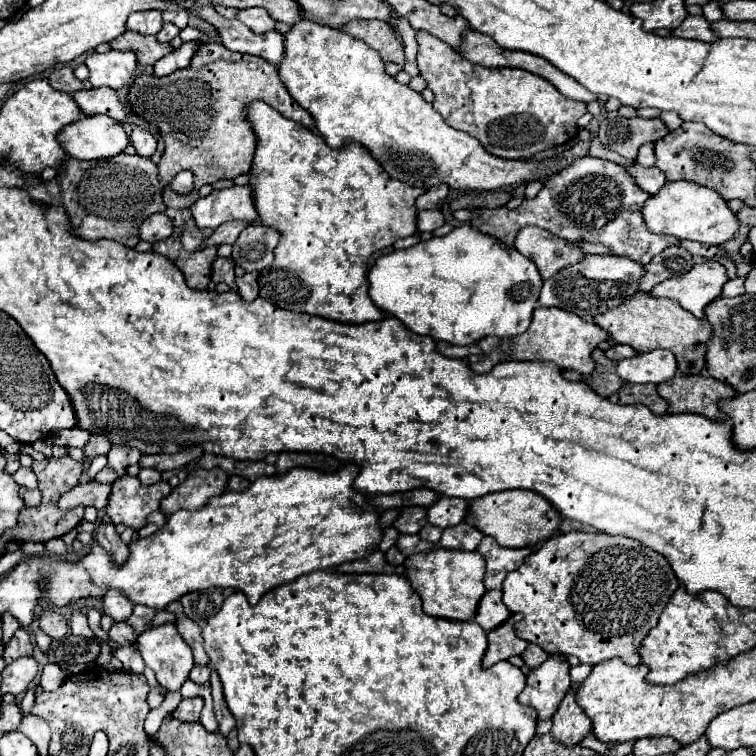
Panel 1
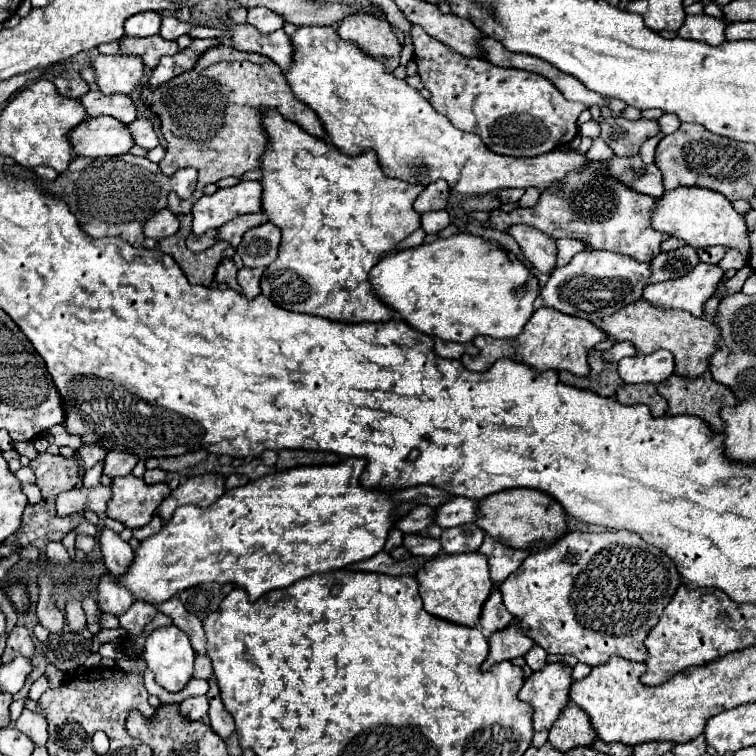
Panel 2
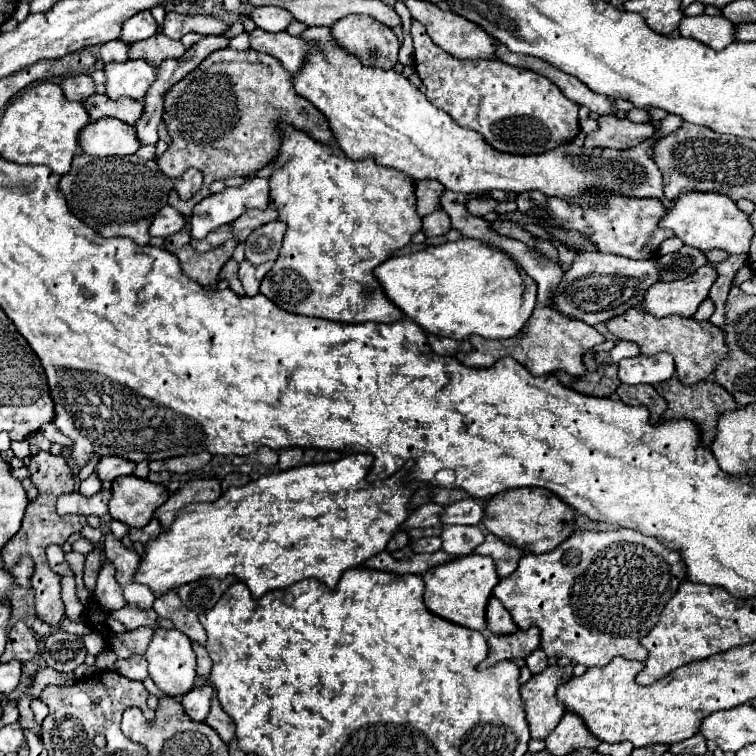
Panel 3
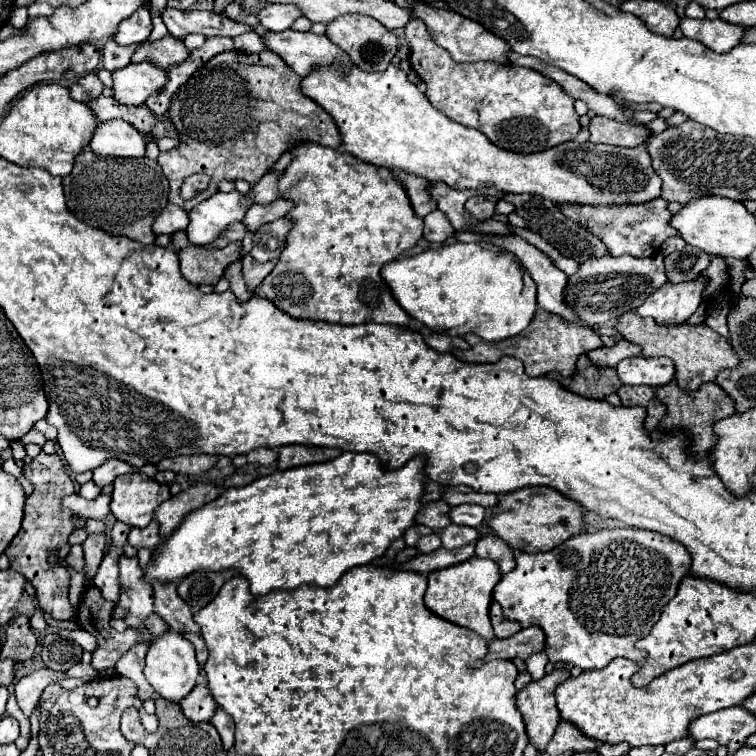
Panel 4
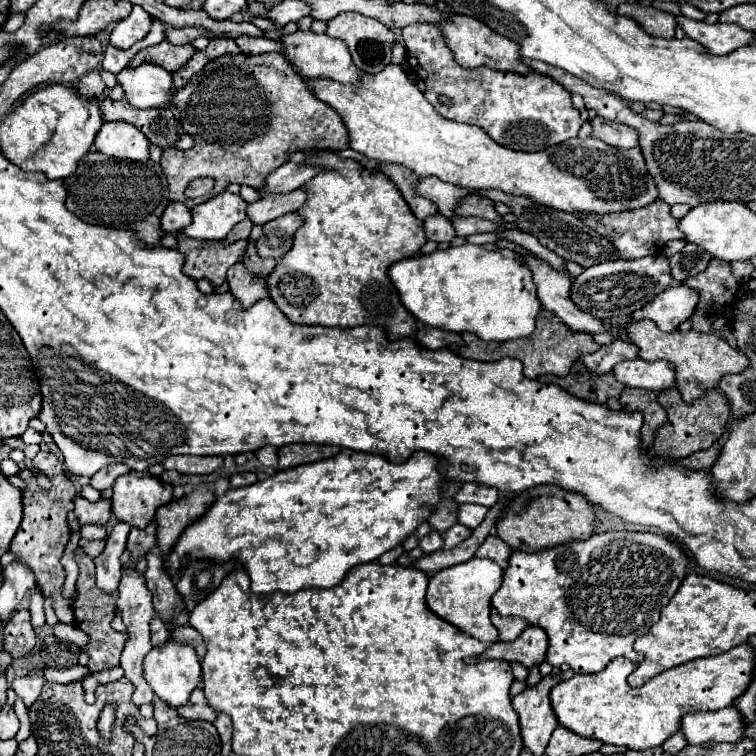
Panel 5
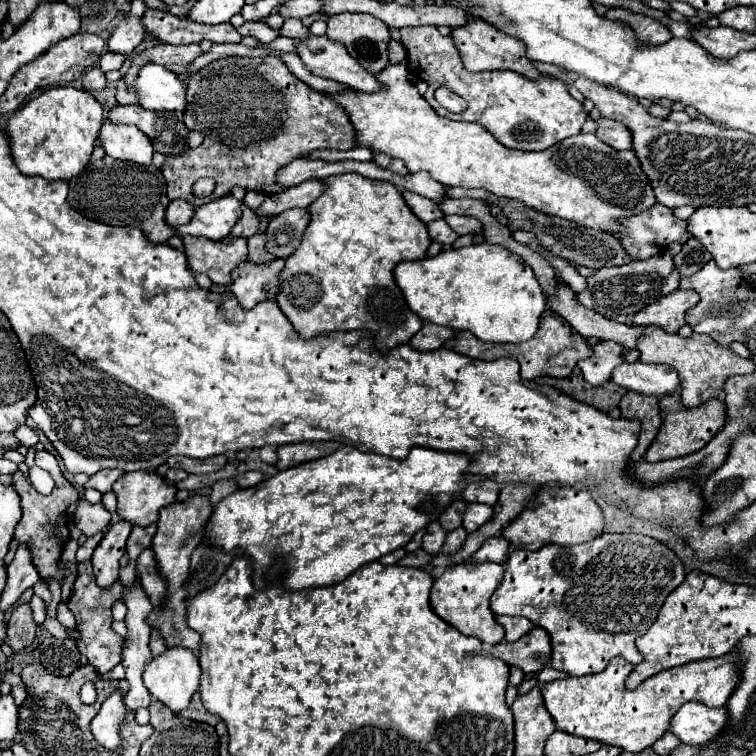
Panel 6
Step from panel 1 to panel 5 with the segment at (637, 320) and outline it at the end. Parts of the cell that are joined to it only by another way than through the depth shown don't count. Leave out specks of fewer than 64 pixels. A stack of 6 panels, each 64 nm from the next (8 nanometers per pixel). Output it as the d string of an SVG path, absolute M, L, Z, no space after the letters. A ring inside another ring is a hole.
M632 320L630 326L626 328L626 332L628 332L630 342L640 348L640 358L642 360L646 360L646 362L668 360L670 364L674 364L678 390L680 390L684 402L696 402L708 390L718 388L722 376L744 372L750 366L748 358L744 354L730 348L724 338L718 338L714 334L702 334L702 332L694 332L694 330L662 332L650 320L640 320L640 322Z

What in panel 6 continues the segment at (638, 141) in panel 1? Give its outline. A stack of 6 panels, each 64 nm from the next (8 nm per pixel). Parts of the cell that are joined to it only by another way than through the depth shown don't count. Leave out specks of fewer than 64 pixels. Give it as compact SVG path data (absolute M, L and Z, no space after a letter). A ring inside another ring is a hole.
M600 118L598 120L598 130L596 130L596 136L616 148L616 150L630 150L632 148L632 136L630 136L630 130L624 128L624 124L616 122L616 120L610 120L610 118Z

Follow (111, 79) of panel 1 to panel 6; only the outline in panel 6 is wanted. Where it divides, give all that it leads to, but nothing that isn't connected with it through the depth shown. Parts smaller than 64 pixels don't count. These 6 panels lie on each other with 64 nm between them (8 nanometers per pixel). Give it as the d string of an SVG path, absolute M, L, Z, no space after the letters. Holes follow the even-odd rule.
M146 64L136 82L140 106L154 112L184 112L186 110L186 82L178 74L160 68L158 64Z

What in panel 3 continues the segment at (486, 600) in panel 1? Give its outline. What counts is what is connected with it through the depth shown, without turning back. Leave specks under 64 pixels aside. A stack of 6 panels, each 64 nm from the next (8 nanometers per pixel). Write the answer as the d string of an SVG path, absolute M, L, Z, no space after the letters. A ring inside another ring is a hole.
M490 598L488 602L488 608L486 608L486 620L488 620L488 630L490 634L496 634L496 636L502 636L502 634L512 634L516 632L516 624L512 622L508 610L500 604L498 598Z

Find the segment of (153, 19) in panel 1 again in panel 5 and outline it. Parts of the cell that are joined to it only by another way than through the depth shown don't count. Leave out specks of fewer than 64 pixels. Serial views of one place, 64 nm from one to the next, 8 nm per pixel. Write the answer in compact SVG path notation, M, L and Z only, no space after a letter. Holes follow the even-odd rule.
M134 6L132 12L130 12L130 16L124 18L124 20L120 20L116 24L116 28L112 30L110 44L114 48L128 50L132 44L136 44L138 40L142 40L150 32L150 26L152 26L150 14L144 8Z

